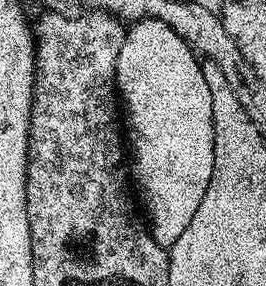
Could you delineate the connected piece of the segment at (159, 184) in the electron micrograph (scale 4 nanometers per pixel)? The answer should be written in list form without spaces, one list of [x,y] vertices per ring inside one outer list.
[[[139,19],[124,32],[124,41],[122,49],[118,53],[118,65],[116,66],[116,91],[122,100],[123,110],[124,107],[128,110],[127,130],[128,127],[132,130],[132,143],[130,139],[131,178],[134,180],[135,186],[136,183],[140,186],[140,195],[144,198],[144,207],[148,210],[149,220],[147,219],[147,222],[150,224],[152,236],[158,241],[158,245],[170,249],[174,245],[174,241],[178,241],[178,237],[182,237],[186,225],[190,225],[190,217],[194,217],[198,205],[202,205],[202,197],[206,197],[206,185],[210,185],[210,177],[214,173],[214,109],[210,109],[210,88],[206,85],[201,60],[196,52],[189,47],[188,42],[182,37],[178,37],[178,33],[174,33],[174,29],[170,29],[170,25],[166,25],[157,19]]]

